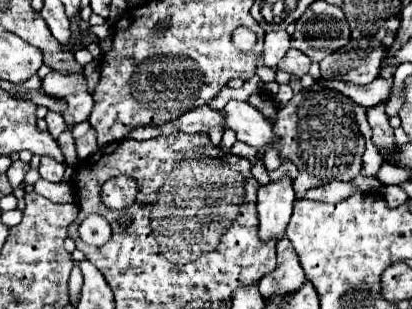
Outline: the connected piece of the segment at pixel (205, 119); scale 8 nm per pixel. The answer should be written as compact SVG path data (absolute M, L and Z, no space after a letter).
M203 106L199 110L189 110L187 114L183 114L181 120L173 120L173 122L167 122L159 128L155 126L149 126L149 128L137 128L129 134L129 138L137 138L137 140L143 140L143 138L151 138L151 136L157 136L157 134L169 134L171 130L183 130L183 132L207 132L211 142L215 146L219 146L221 142L221 136L223 136L223 130L225 128L225 112L223 110L213 110L209 106Z

